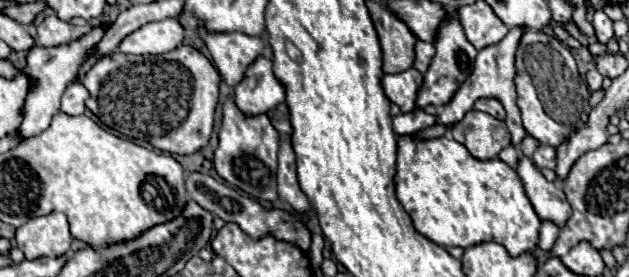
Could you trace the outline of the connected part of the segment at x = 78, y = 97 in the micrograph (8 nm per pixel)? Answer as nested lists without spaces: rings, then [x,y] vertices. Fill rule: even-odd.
[[[74,82],[72,86],[68,86],[68,90],[64,92],[62,96],[62,106],[60,110],[66,112],[68,116],[78,116],[78,114],[84,114],[86,112],[86,98],[88,98],[88,90],[80,84],[80,82]]]

